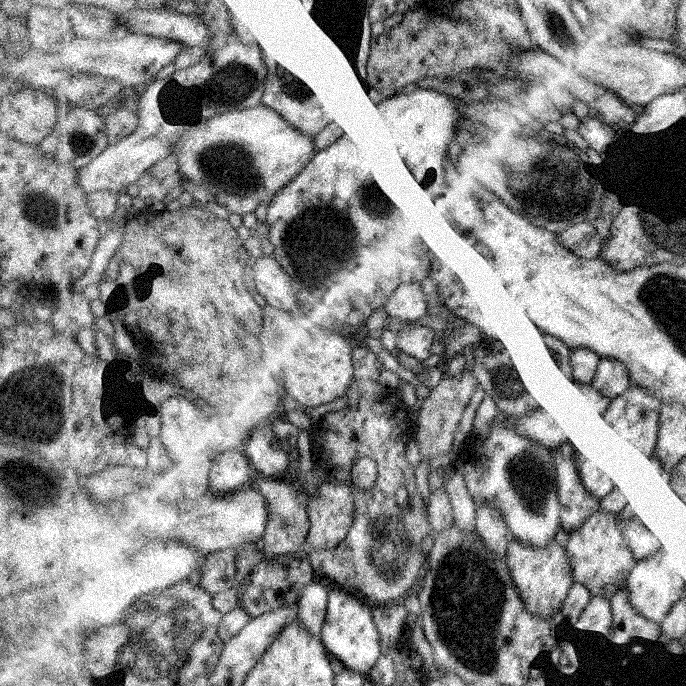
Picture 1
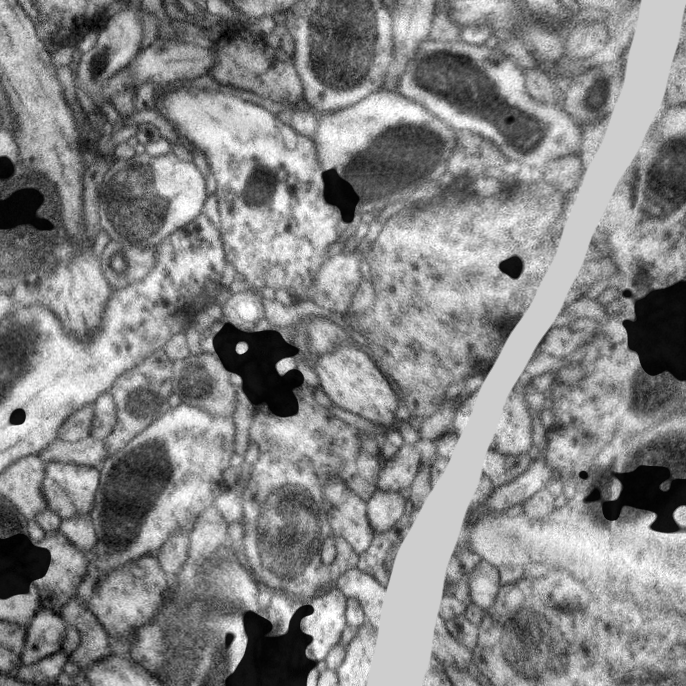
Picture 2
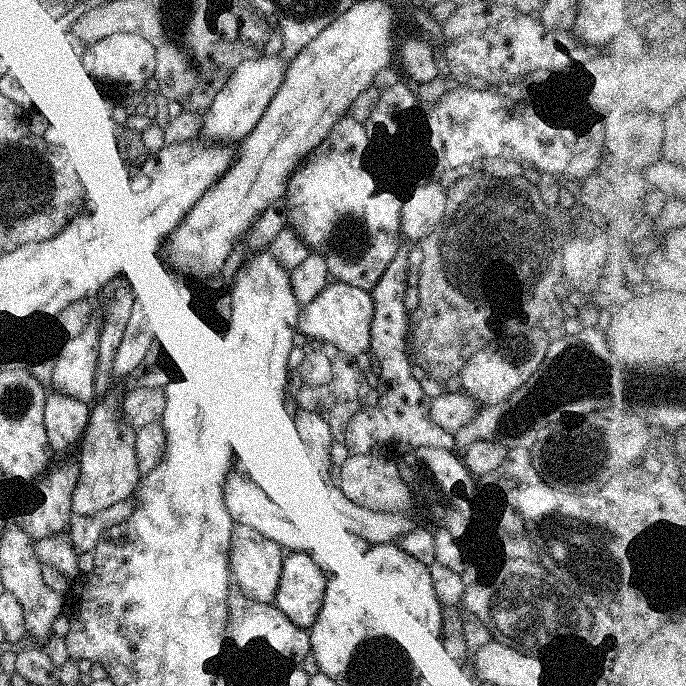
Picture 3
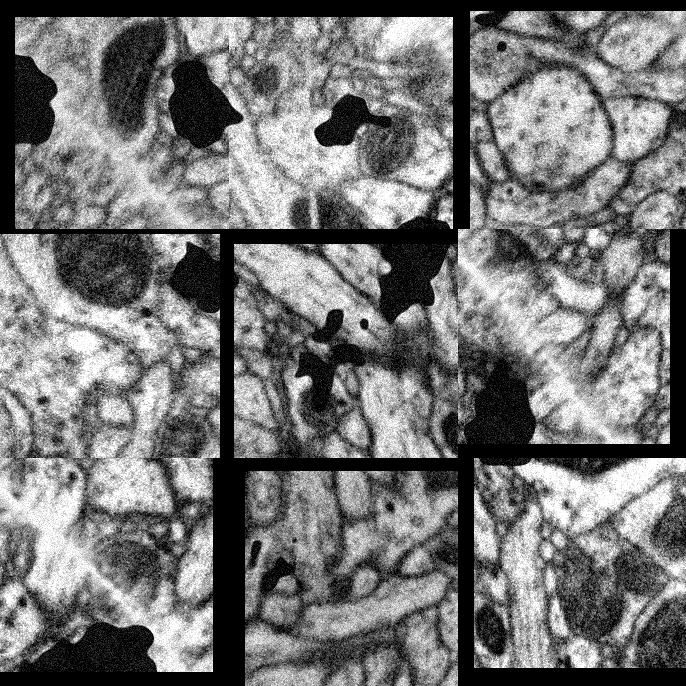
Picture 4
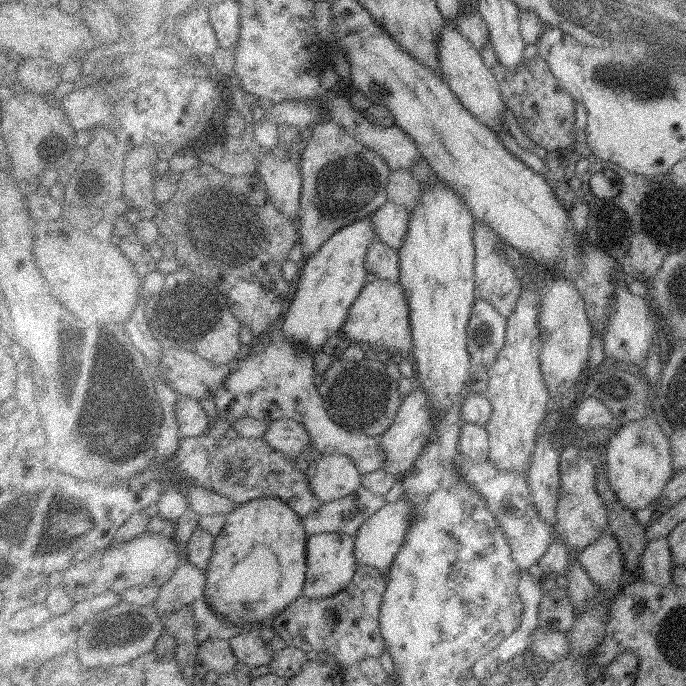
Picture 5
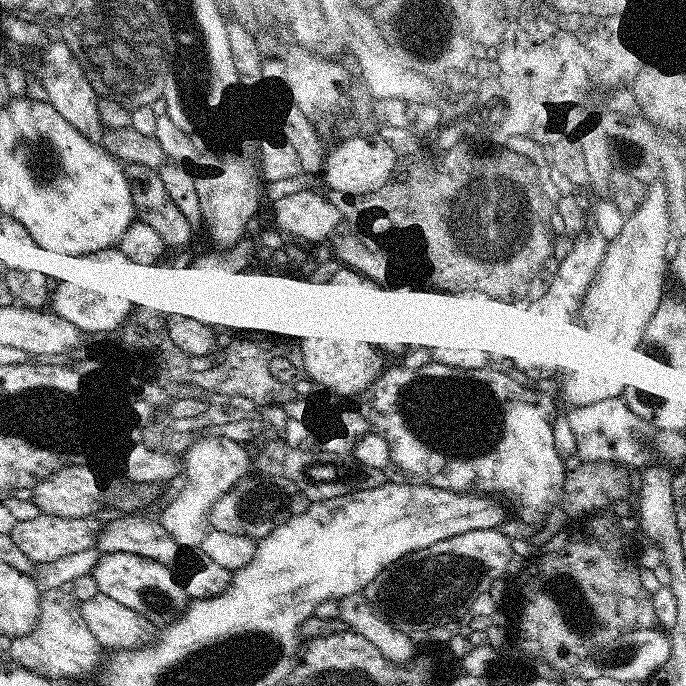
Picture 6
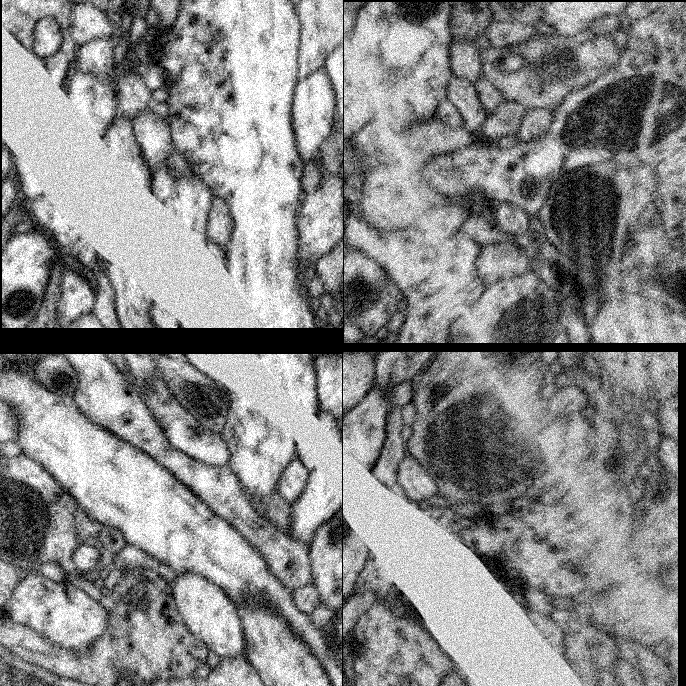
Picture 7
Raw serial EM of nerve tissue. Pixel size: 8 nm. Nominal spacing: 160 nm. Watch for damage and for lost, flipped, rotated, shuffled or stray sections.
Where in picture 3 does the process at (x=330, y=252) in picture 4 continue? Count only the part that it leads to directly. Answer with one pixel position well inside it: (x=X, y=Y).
(x=232, y=111)

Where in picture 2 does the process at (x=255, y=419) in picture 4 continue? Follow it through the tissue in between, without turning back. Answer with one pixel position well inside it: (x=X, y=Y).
(x=335, y=280)

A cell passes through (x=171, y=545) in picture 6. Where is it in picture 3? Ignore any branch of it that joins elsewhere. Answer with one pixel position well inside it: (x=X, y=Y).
(x=64, y=419)

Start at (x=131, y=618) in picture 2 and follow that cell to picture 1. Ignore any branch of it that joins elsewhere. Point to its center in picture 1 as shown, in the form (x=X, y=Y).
(x=544, y=577)

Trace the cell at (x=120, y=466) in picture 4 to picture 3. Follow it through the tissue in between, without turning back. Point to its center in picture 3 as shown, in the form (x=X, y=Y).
(x=339, y=315)

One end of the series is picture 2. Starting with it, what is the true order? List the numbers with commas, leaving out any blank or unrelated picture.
2, 1, 6, 3, 7, 5, 4

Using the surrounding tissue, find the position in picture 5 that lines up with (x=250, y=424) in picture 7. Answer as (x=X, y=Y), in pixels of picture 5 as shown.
(x=450, y=314)

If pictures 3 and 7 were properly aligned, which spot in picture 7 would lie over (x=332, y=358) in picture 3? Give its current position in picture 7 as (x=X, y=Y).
(x=355, y=322)

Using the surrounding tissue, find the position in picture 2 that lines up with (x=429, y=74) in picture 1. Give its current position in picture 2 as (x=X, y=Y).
(x=233, y=85)

